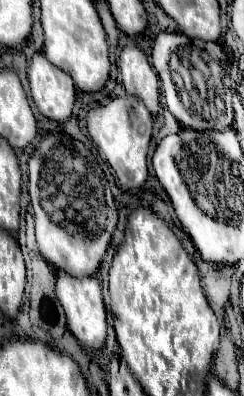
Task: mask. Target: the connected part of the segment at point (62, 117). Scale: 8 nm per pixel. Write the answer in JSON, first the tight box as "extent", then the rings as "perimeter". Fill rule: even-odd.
{"extent":[27,52,75,122],"perimeter":[[[37,52],[27,68],[31,98],[39,112],[55,122],[65,122],[75,102],[75,84],[67,72],[53,66],[43,52]]]}

